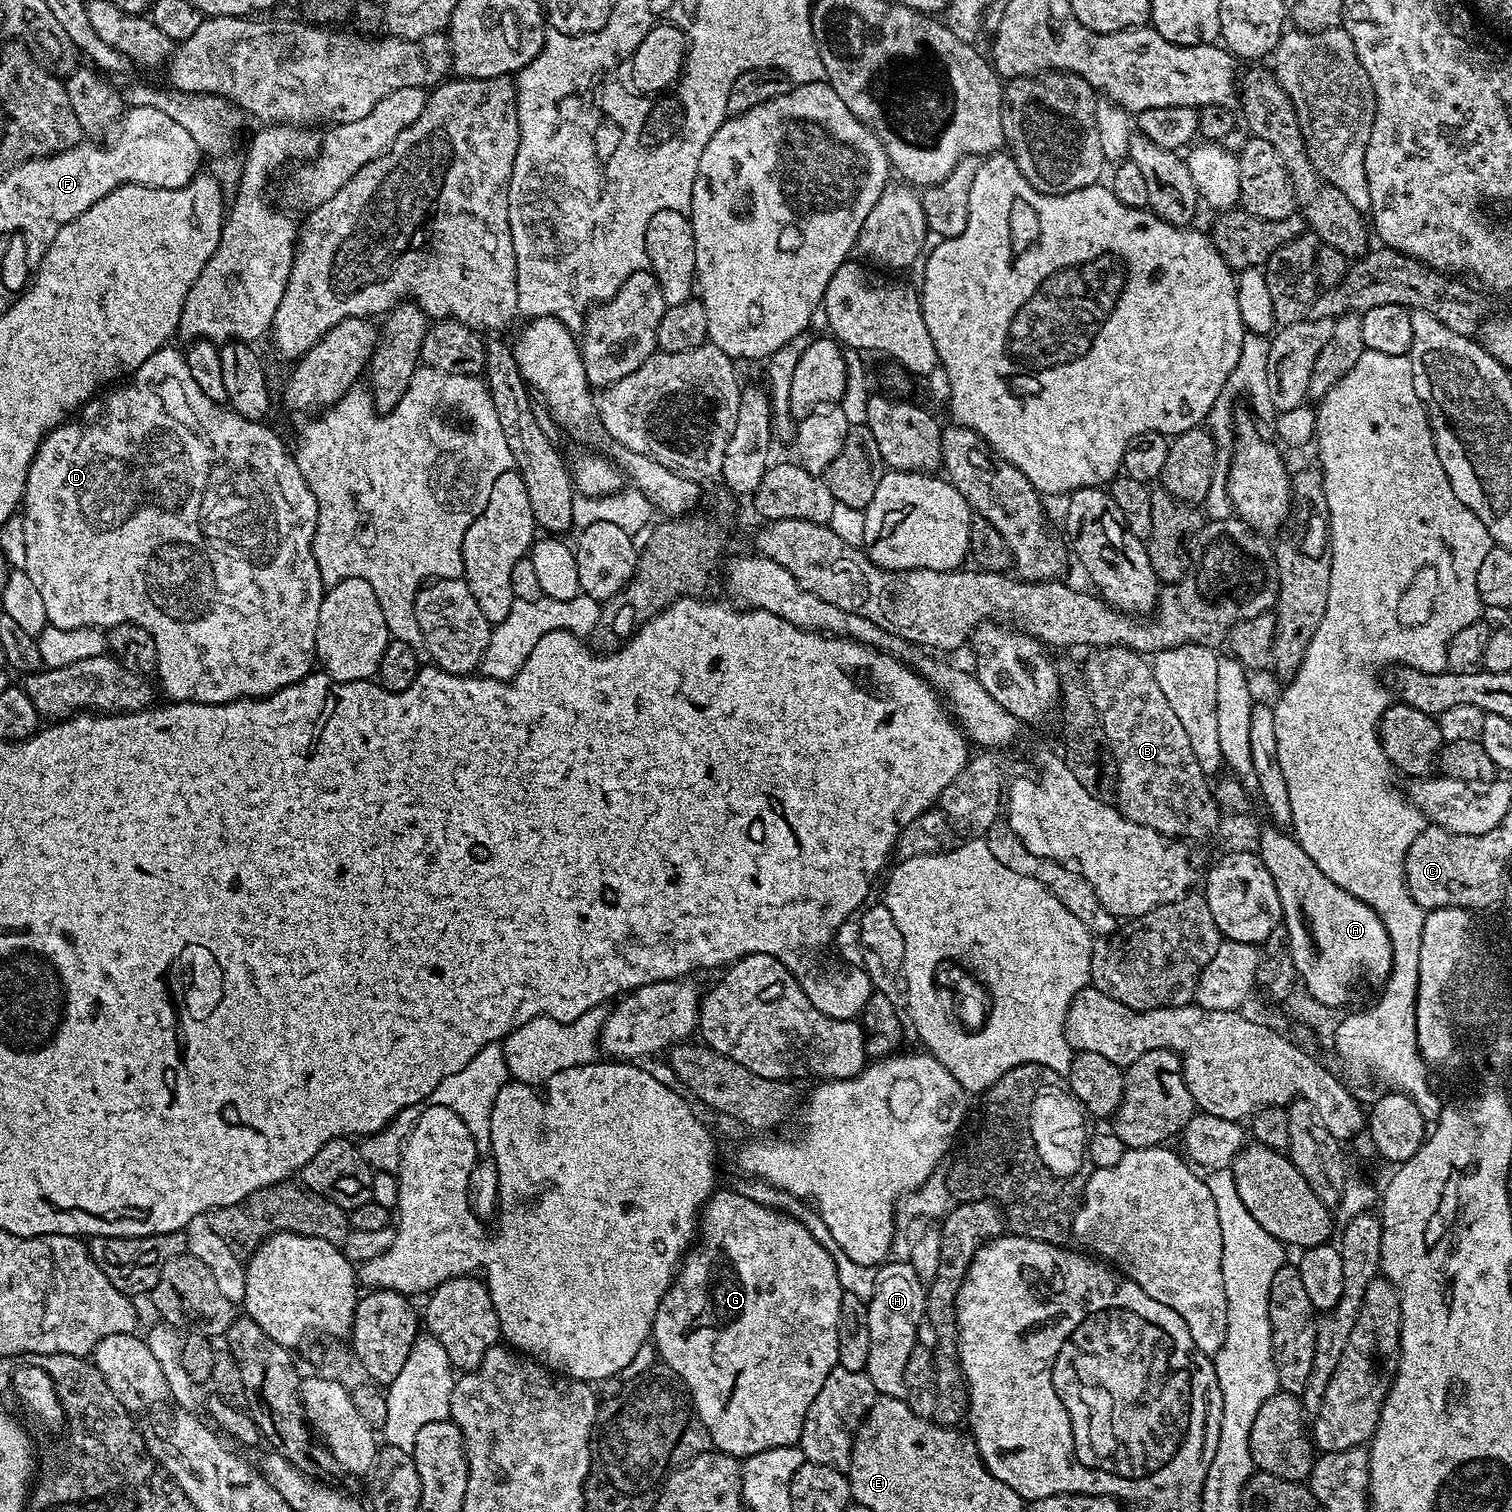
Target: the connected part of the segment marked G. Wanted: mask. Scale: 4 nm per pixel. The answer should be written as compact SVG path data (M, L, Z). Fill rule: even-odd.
M717 1190L704 1203L698 1225L698 1243L688 1249L675 1280L658 1306L650 1340L655 1345L657 1357L662 1361L663 1367L679 1376L687 1388L692 1404L710 1434L713 1449L725 1452L728 1456L747 1458L762 1450L799 1445L802 1422L806 1422L806 1410L810 1410L810 1402L818 1398L822 1382L826 1382L828 1375L838 1367L838 1318L846 1291L845 1285L840 1283L840 1274L837 1257L832 1257L816 1241L815 1234L802 1221L795 1220L792 1216L783 1216L740 1192Z

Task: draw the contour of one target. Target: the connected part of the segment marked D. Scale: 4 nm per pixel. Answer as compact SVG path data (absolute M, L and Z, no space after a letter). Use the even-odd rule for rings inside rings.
M165 346L158 349L137 372L132 373L127 382L121 383L113 392L105 391L88 401L80 409L75 418L69 419L52 432L40 444L40 449L36 451L34 462L28 471L28 486L24 490L22 501L22 515L24 518L24 529L26 538L24 539L24 550L22 553L23 571L28 573L30 582L34 582L34 587L42 594L42 602L46 606L46 618L53 628L65 628L74 630L75 628L99 628L107 630L113 628L115 624L137 624L142 626L142 630L150 630L150 638L154 638L154 646L158 650L158 662L156 663L155 675L160 676L160 684L164 687L167 699L172 702L183 702L192 700L196 704L229 704L235 700L251 700L262 696L273 696L278 690L286 686L296 684L300 680L305 680L313 671L316 659L316 635L318 634L318 610L322 610L322 602L326 585L322 582L318 562L314 558L312 543L314 542L314 530L318 522L318 506L314 502L312 492L308 489L306 478L300 475L300 468L296 465L296 457L286 445L280 441L280 436L272 428L267 428L267 423L250 418L242 418L233 412L231 408L214 403L206 394L202 394L202 389L198 387L198 382L194 382L194 374L190 374L190 366L186 366L186 358L181 349Z

